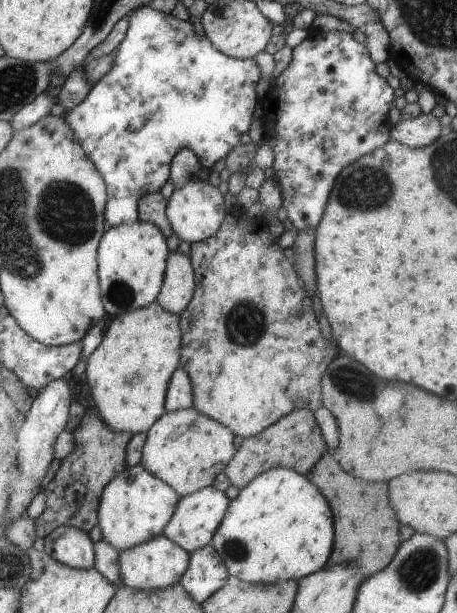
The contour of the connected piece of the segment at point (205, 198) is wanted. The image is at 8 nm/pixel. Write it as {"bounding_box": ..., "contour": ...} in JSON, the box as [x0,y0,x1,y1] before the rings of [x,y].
{"bounding_box":[165,179,225,244],"contour":[[[200,179],[188,180],[184,185],[173,189],[165,207],[165,213],[171,230],[180,241],[187,241],[191,244],[205,240],[216,233],[225,214],[222,196],[217,187]]]}

